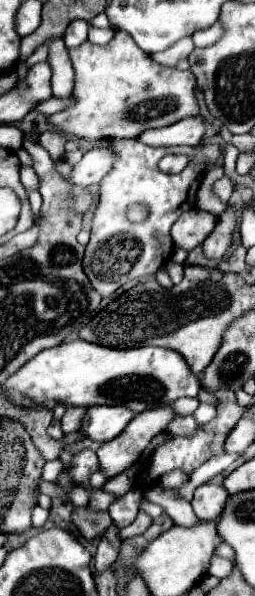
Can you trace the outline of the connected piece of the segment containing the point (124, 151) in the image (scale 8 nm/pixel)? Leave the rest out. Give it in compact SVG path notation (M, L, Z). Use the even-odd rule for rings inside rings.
M137 138L131 140L113 140L113 152L117 152L117 160L111 172L99 182L99 204L95 210L91 240L87 244L87 252L83 258L85 274L89 276L93 288L101 296L111 296L117 288L121 288L129 280L137 280L149 274L155 274L167 258L173 254L173 238L171 226L183 214L183 210L193 210L193 198L205 174L205 164L193 162L193 158L211 158L211 164L223 154L223 148L217 144L207 146L147 146ZM165 154L185 154L189 156L189 164L179 174L165 174L159 170L157 162ZM133 204L141 204L147 208L147 218L139 224L127 220L125 210Z

